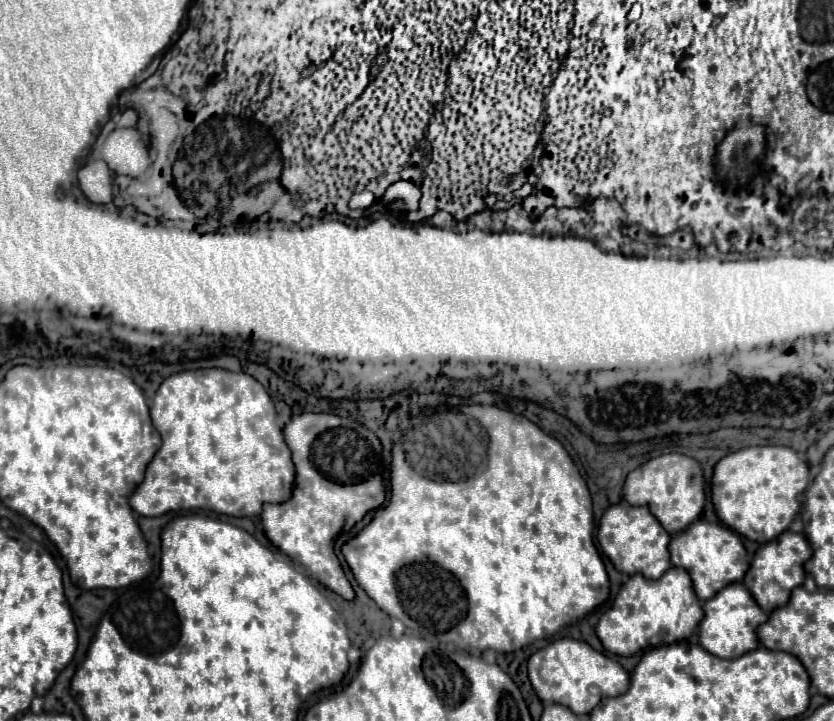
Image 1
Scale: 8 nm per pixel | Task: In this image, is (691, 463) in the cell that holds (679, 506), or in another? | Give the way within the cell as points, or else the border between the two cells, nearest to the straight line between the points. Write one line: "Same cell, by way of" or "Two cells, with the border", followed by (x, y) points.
Same cell, by way of (682, 492)

